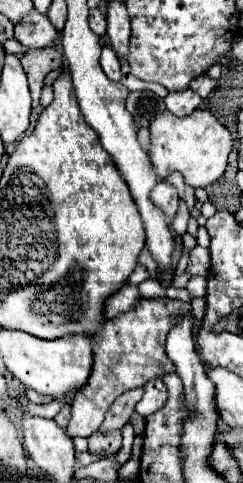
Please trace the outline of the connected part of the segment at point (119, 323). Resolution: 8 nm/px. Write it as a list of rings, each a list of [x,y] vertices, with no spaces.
[[[140,298],[136,308],[118,314],[112,320],[104,322],[104,328],[92,336],[92,374],[84,388],[80,388],[72,400],[72,420],[68,424],[68,434],[90,436],[94,434],[110,404],[132,388],[144,386],[148,380],[162,378],[168,372],[174,372],[172,362],[164,352],[164,340],[172,328],[172,312],[180,312],[180,308],[190,308],[190,302],[172,300],[172,298]]]

